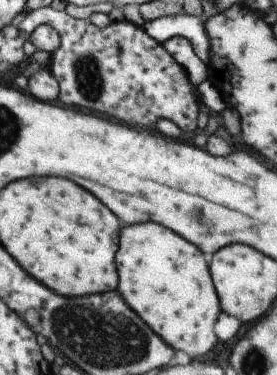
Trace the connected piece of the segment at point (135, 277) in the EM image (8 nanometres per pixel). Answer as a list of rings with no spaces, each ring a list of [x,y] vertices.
[[[138,223],[138,225],[124,225],[120,229],[120,241],[114,255],[116,271],[118,271],[118,285],[116,291],[124,299],[124,303],[168,345],[174,349],[182,349],[190,356],[208,356],[208,349],[216,343],[216,335],[212,331],[212,325],[220,313],[220,305],[210,281],[208,267],[204,263],[202,253],[174,235],[170,229],[158,225],[158,223]]]

